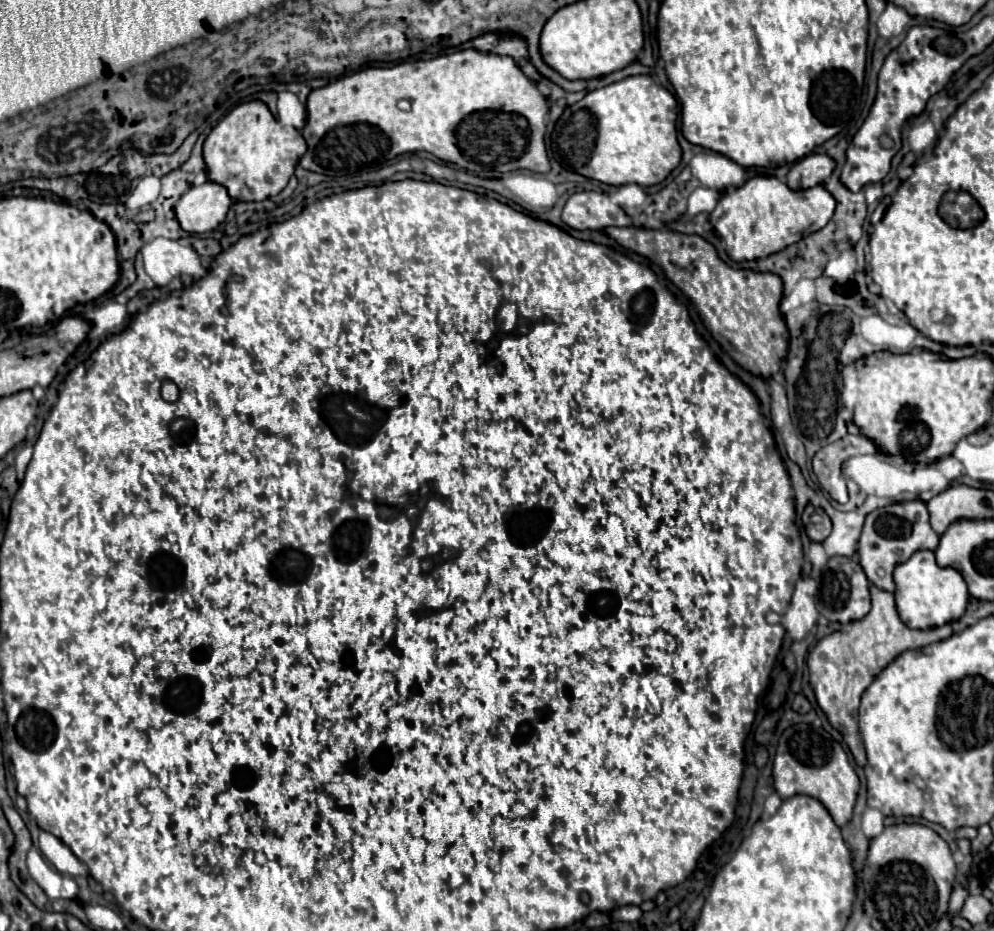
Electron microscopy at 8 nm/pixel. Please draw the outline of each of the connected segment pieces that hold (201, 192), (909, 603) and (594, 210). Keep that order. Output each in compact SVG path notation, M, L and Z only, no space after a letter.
M207 180L201 186L191 186L177 202L175 214L181 228L189 234L203 234L215 230L227 216L233 200L217 182Z
M931 550L915 552L907 562L895 568L893 578L897 584L897 590L895 590L897 612L909 628L927 630L933 626L943 626L953 620L959 620L965 614L969 592L963 576L953 568L937 566Z
M577 192L563 208L563 222L575 230L603 230L607 226L629 226L629 216L607 194Z

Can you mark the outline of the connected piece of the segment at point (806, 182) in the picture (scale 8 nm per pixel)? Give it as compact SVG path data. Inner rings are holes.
M809 154L803 160L795 162L795 166L787 174L787 184L793 190L811 188L815 184L823 184L835 168L835 160L827 154Z

